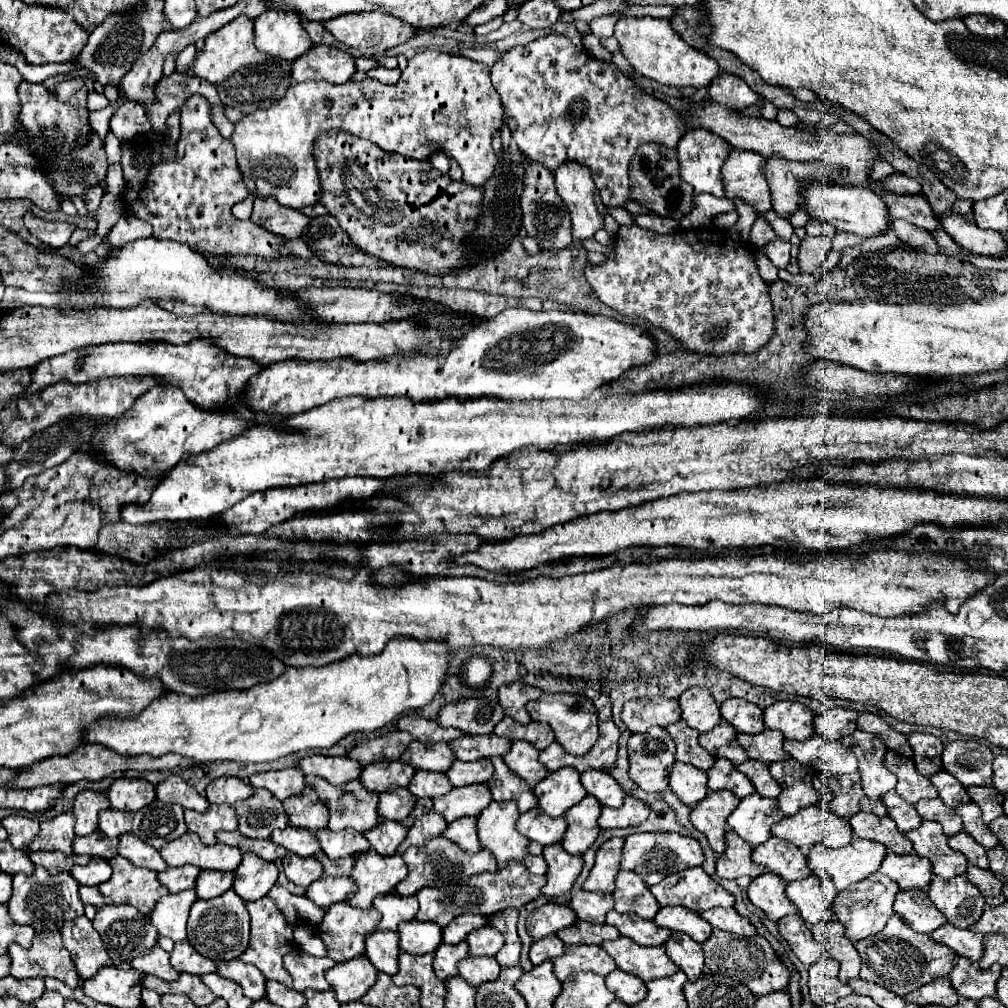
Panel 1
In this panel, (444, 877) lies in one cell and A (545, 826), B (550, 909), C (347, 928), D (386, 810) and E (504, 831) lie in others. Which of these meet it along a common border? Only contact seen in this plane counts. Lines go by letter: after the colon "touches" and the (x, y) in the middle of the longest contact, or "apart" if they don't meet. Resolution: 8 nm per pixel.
A: apart
B: apart
C: apart
D: apart
E: touches (492, 854)

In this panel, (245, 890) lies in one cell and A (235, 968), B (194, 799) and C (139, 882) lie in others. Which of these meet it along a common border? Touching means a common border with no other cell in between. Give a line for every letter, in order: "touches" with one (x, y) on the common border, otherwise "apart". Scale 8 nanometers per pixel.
A: apart
B: apart
C: apart

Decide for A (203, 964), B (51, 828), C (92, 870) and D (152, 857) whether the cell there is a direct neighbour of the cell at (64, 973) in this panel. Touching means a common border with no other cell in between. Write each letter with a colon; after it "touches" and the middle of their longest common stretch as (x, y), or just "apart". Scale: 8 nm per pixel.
A: apart
B: apart
C: apart
D: apart

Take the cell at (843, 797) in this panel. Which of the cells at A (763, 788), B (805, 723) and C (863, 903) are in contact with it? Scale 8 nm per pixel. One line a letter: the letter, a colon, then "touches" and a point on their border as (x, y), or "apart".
A: apart
B: apart
C: apart

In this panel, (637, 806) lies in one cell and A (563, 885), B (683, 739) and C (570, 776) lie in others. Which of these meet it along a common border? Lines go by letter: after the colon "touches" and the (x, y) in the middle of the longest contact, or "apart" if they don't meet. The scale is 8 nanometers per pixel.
A: apart
B: apart
C: apart

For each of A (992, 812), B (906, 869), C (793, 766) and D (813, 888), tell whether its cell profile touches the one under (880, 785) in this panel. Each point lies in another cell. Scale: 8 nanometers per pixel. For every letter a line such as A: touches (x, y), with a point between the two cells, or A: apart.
A: apart
B: apart
C: apart
D: apart

